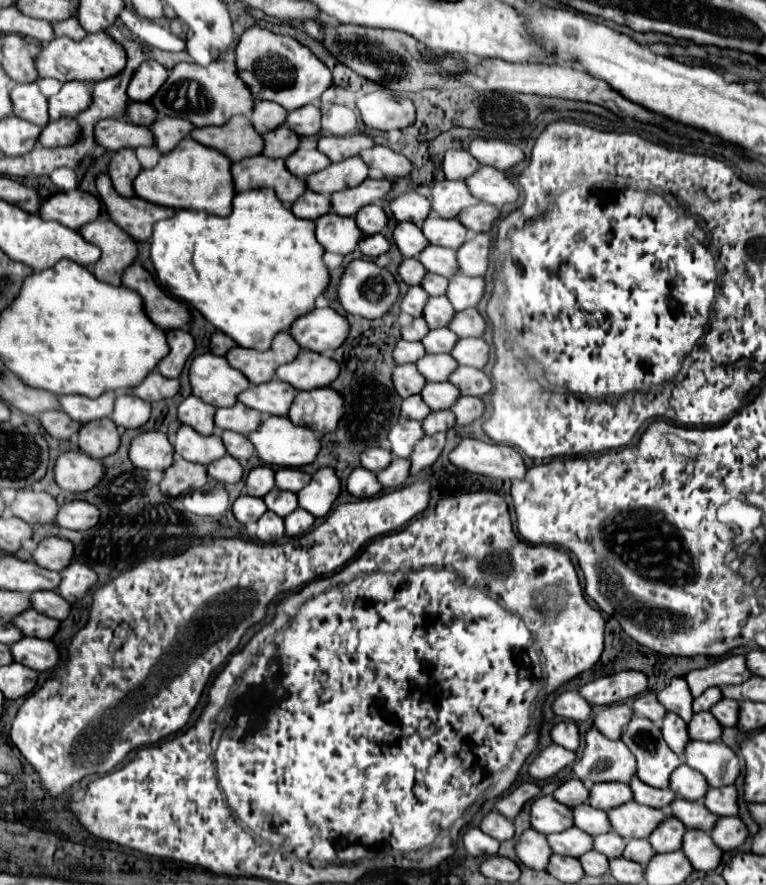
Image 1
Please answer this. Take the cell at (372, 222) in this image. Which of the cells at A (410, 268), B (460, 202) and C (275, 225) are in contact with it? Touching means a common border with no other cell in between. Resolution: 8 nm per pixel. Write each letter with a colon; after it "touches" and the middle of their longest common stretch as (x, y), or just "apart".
A: apart
B: apart
C: apart

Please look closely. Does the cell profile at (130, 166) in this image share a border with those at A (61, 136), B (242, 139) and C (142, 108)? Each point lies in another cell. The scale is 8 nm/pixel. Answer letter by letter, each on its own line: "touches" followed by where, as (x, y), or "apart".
A: apart
B: apart
C: apart

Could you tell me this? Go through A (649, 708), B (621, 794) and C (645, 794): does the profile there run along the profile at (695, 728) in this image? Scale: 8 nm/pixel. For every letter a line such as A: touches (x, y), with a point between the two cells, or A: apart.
A: apart
B: apart
C: apart

